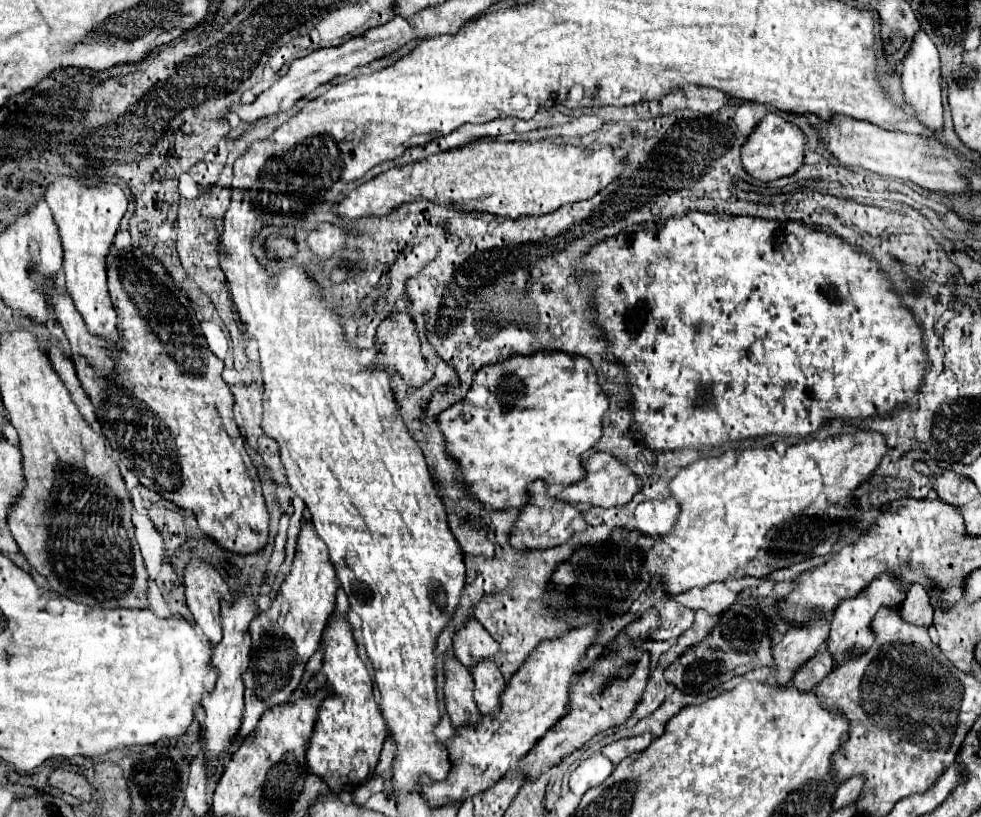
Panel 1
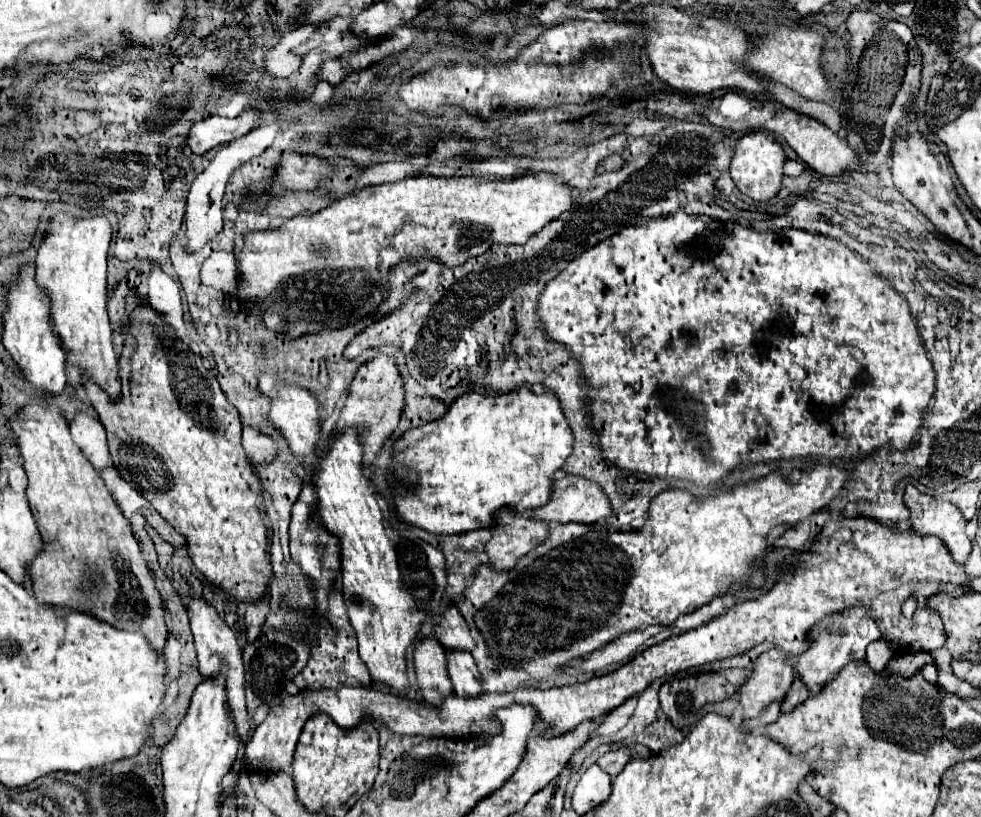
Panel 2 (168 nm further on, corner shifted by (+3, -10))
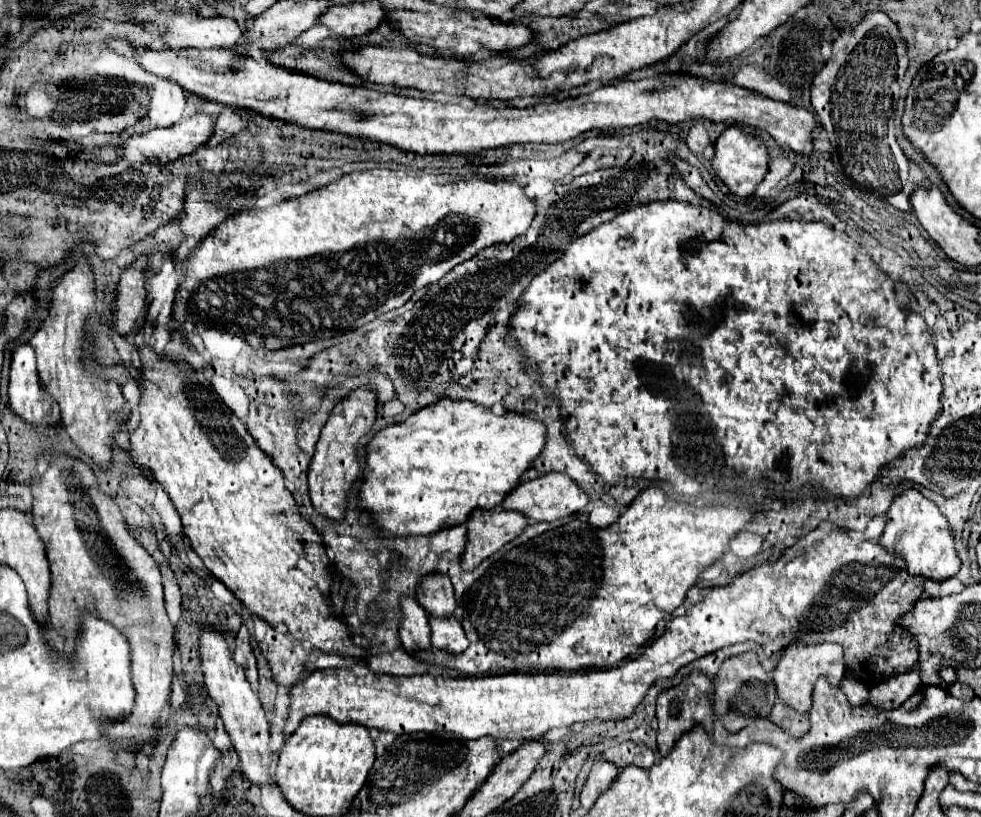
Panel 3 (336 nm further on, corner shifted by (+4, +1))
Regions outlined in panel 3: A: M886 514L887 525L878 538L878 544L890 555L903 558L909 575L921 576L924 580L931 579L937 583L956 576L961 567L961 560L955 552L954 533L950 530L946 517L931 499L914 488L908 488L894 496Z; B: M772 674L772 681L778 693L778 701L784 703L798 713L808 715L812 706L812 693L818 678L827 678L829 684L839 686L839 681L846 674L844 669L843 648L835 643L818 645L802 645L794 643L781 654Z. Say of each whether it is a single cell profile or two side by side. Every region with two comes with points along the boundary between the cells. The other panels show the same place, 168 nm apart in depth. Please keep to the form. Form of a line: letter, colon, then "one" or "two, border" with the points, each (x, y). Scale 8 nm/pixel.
A: one
B: one

